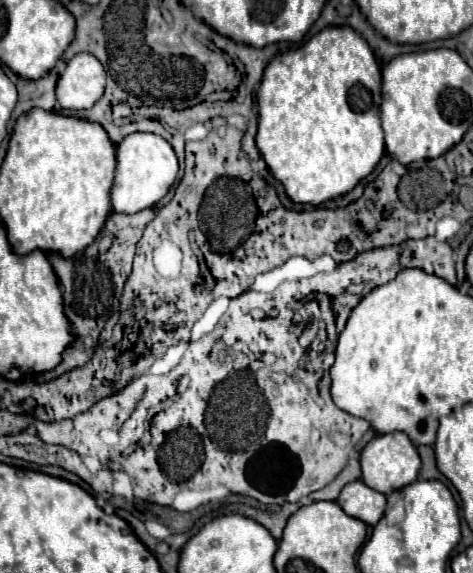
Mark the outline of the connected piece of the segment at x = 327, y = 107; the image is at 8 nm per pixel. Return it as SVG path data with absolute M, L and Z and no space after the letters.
M328 26L324 30L320 30L316 36L312 36L306 44L302 44L300 48L288 50L286 54L274 56L268 66L264 68L264 78L260 84L260 90L256 92L256 100L258 100L258 132L256 132L256 146L268 166L268 170L272 172L272 176L276 180L282 182L286 196L292 202L298 204L322 204L326 200L338 198L346 192L350 192L362 178L366 178L376 164L380 162L382 154L384 154L384 132L382 132L382 124L380 124L380 84L382 84L382 74L380 74L380 66L376 62L374 52L370 50L368 42L364 42L364 38L360 34L356 34L356 30L352 30L350 26Z

